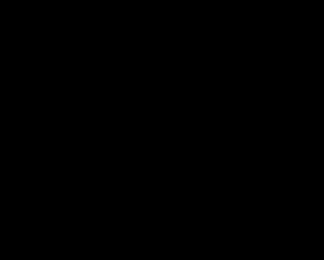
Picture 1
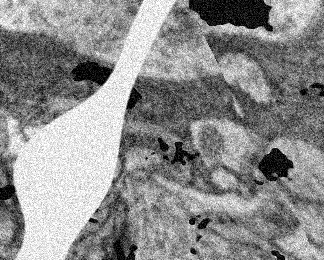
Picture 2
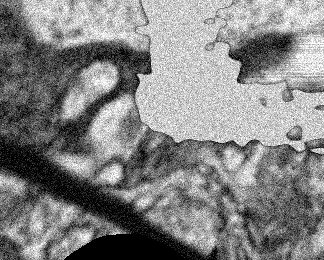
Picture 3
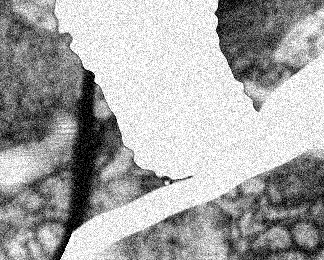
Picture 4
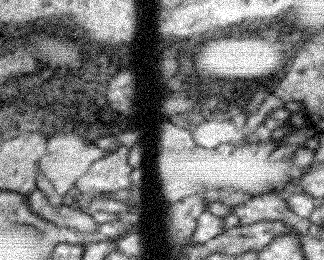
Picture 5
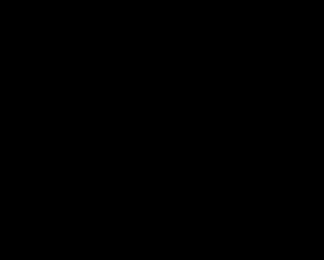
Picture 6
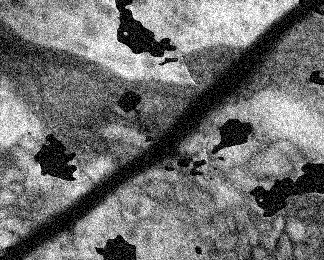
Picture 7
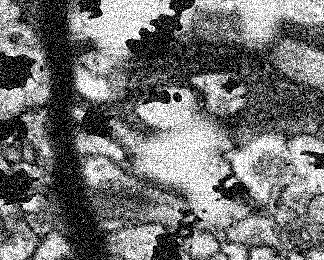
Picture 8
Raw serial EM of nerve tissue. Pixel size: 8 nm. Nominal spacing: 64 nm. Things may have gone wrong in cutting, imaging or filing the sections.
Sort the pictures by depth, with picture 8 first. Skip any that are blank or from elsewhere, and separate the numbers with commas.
8, 5, 7, 4, 3, 2

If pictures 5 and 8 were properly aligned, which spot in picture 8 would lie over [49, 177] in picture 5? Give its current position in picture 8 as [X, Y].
[272, 181]

